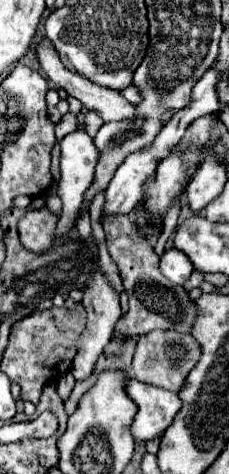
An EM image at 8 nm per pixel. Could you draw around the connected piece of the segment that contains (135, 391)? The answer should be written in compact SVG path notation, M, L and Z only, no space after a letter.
M127 377L125 393L139 407L131 425L131 433L141 441L163 435L163 431L171 425L175 413L181 409L181 399L175 393L141 383L135 377Z

